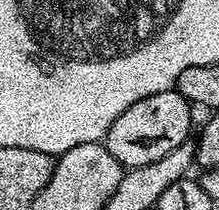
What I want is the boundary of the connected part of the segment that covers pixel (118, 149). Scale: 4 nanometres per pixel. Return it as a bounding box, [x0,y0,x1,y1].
[103,89,193,169]

